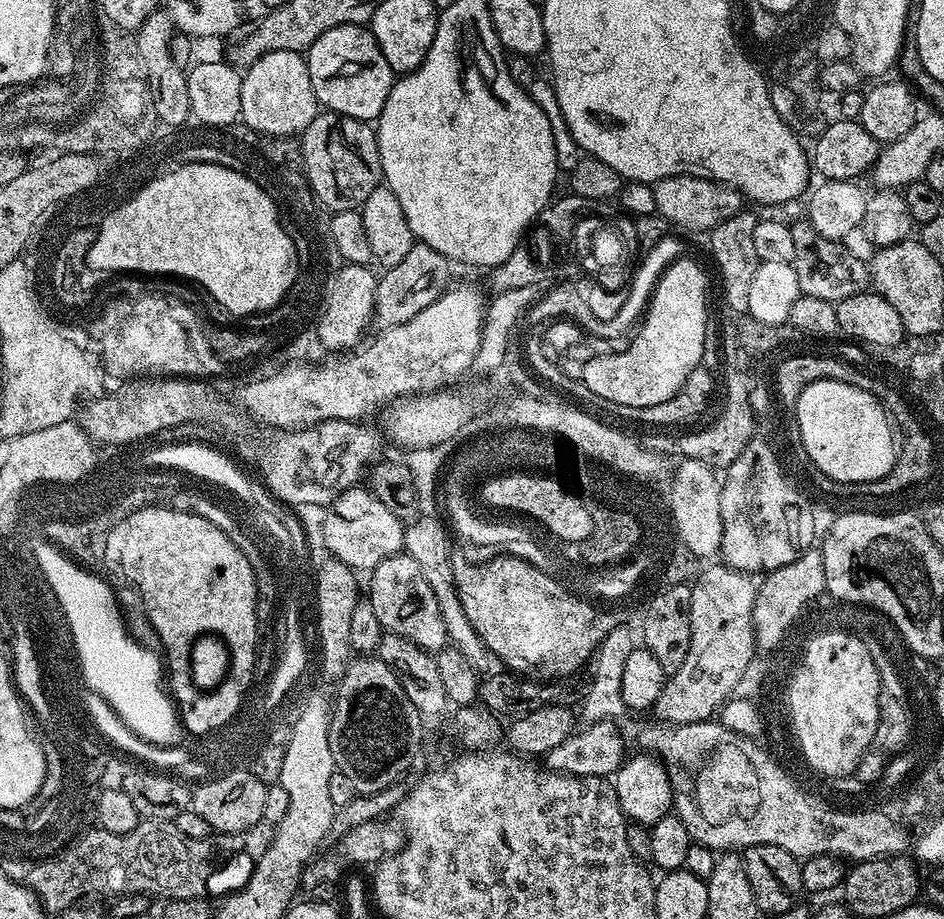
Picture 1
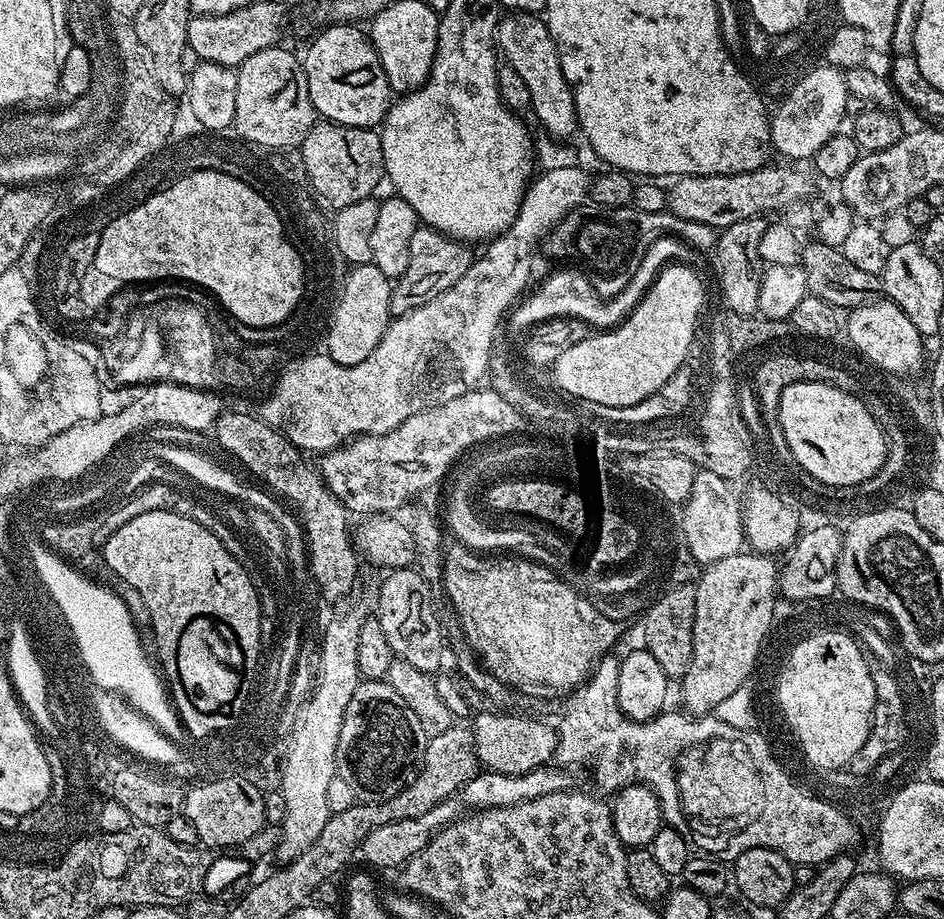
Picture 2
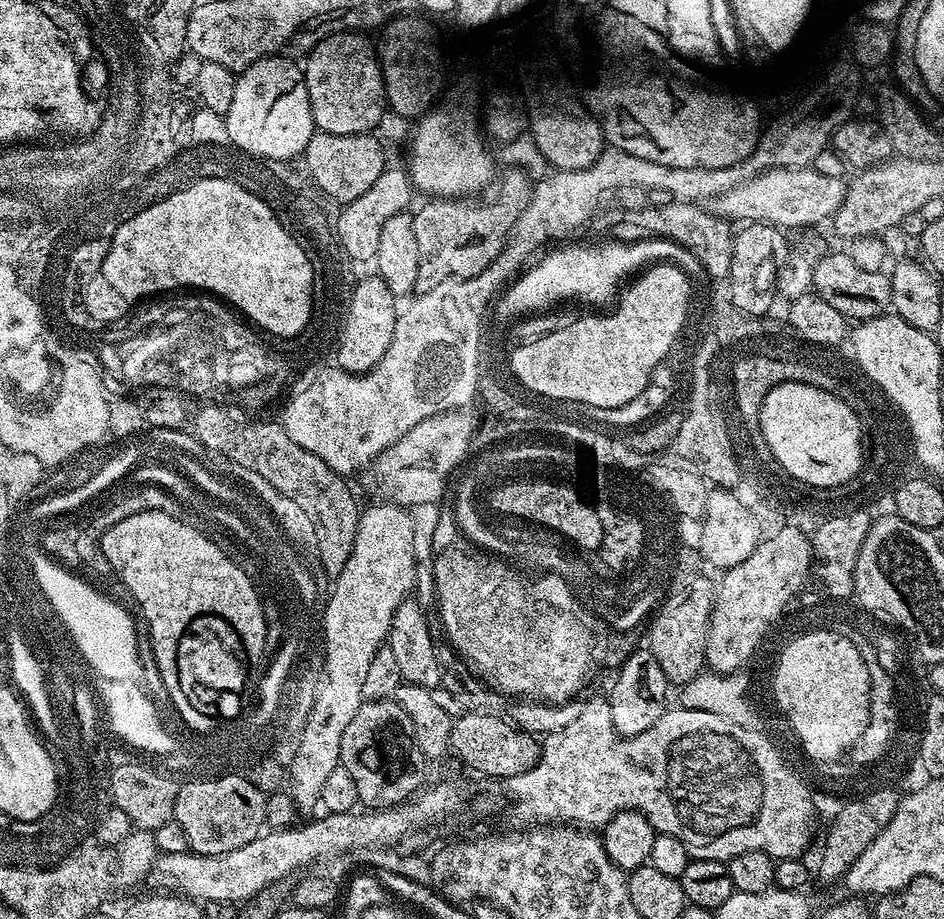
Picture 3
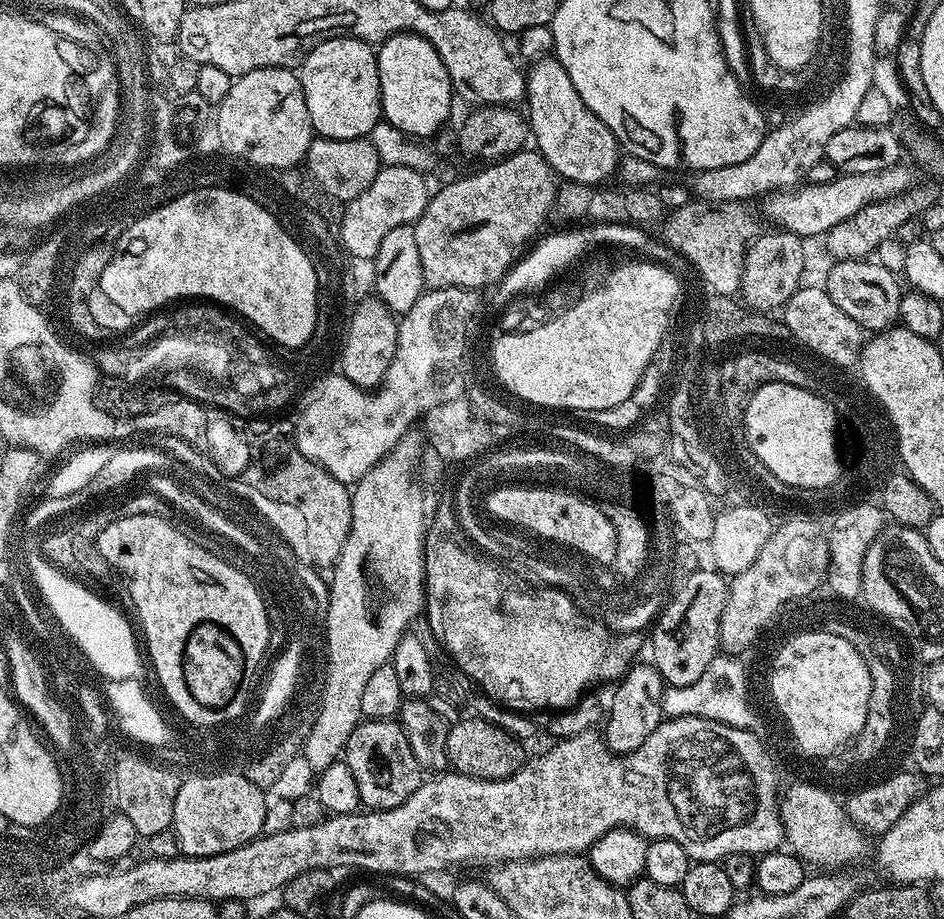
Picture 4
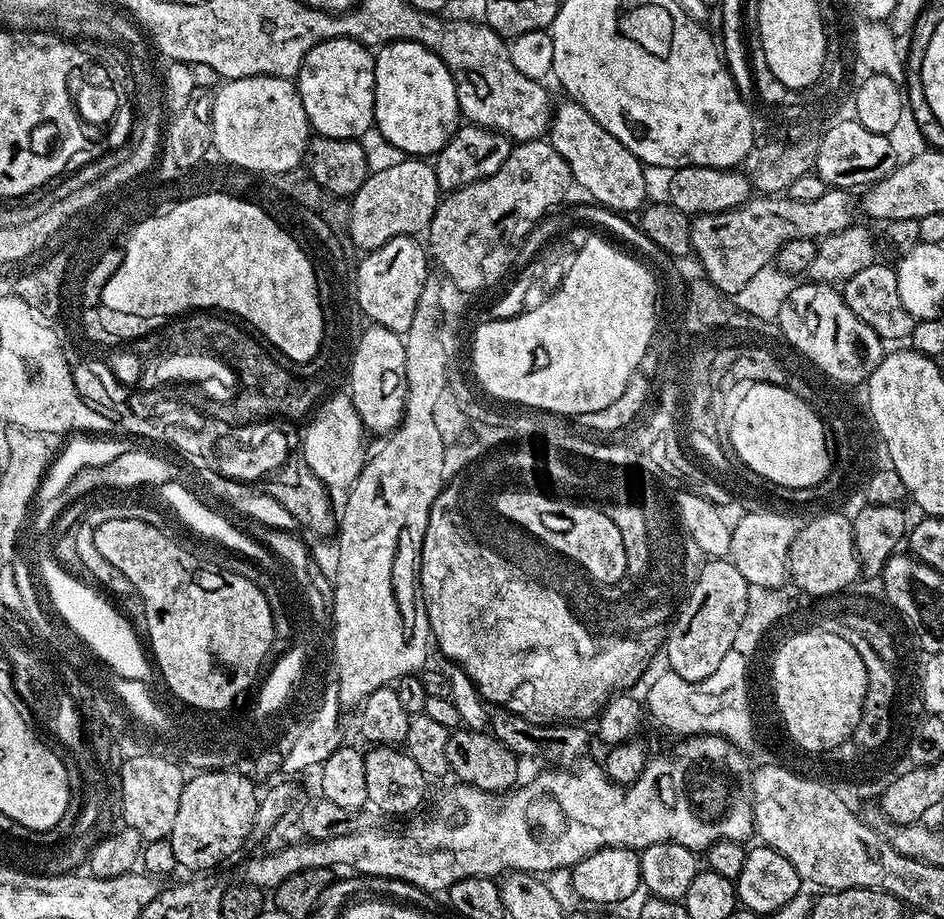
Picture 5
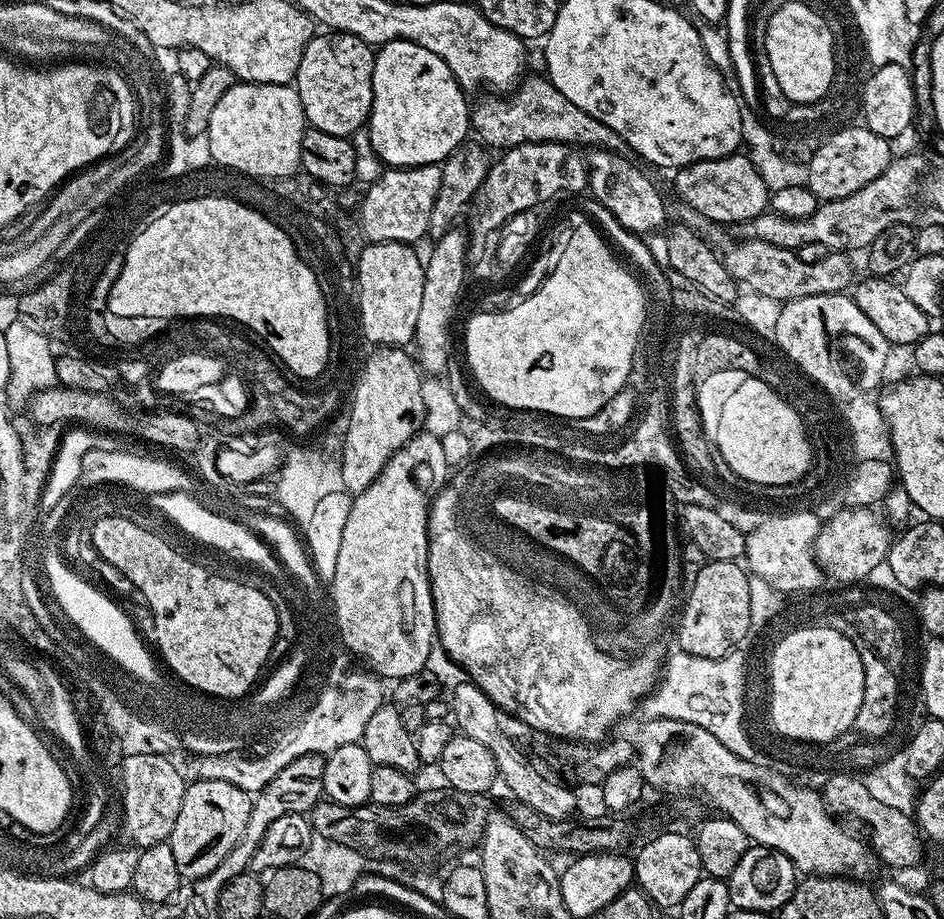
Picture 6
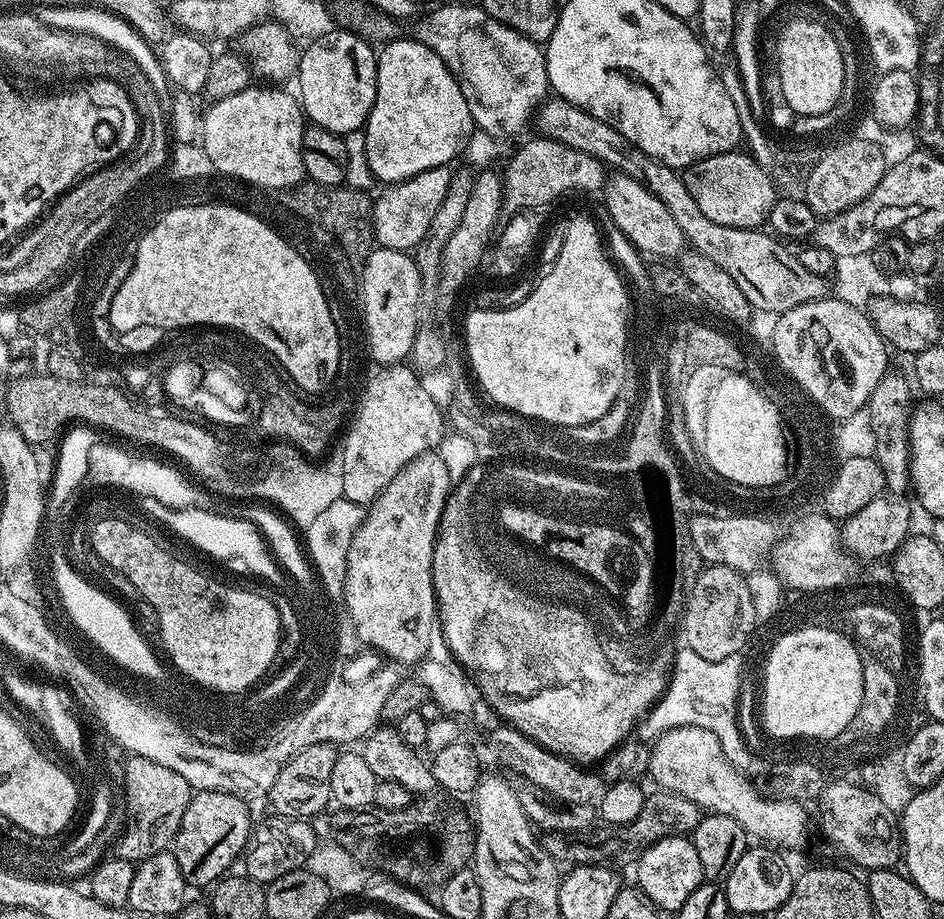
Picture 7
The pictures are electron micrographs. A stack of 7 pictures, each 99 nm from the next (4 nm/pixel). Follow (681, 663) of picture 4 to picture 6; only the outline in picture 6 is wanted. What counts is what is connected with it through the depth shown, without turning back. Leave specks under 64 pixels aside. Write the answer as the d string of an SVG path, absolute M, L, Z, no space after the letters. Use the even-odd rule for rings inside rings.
M708 560L701 563L696 576L691 577L695 591L688 595L683 615L683 633L678 639L678 648L698 659L720 659L739 643L750 624L749 573L735 560Z

